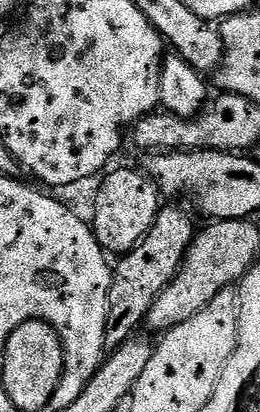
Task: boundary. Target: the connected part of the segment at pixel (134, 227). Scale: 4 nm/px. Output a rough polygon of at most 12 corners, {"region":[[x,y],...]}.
{"region":[[144,172],[100,178],[91,228],[106,254],[130,253],[155,223]]}

